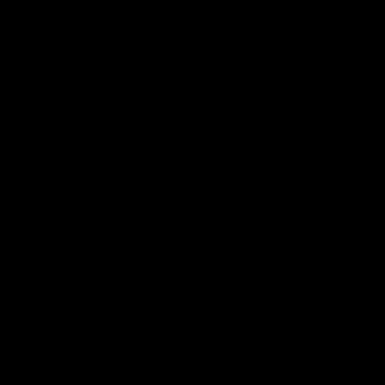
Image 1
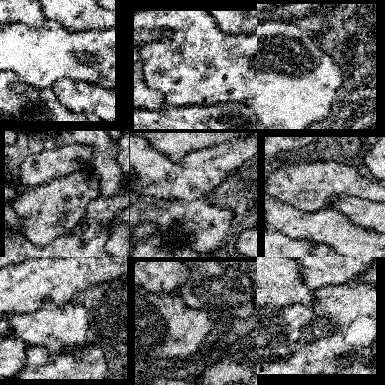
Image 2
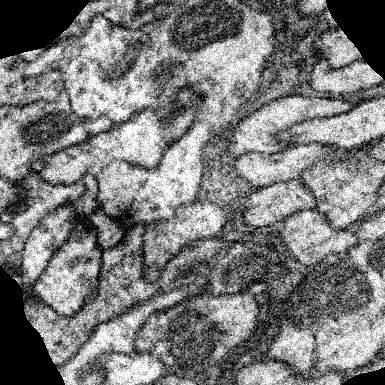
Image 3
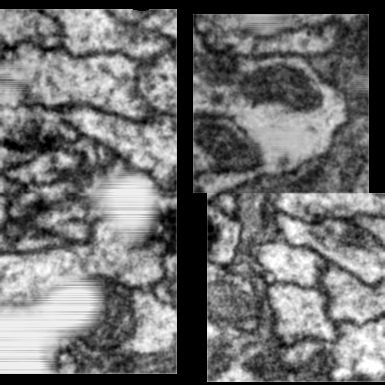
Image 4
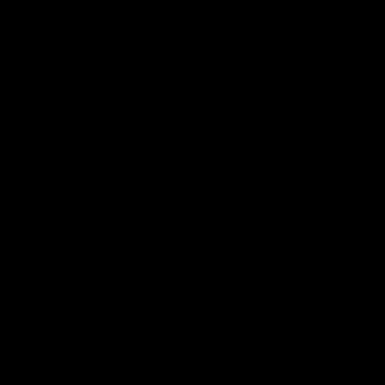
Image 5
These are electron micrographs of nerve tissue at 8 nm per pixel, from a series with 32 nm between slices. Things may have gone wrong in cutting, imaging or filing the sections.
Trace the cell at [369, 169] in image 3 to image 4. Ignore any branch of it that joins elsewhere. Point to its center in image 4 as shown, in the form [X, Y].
[350, 300]

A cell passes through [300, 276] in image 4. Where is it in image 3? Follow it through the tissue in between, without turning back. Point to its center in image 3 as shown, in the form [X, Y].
[270, 204]

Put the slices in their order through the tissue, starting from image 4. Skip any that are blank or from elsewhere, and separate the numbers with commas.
4, 2, 3

